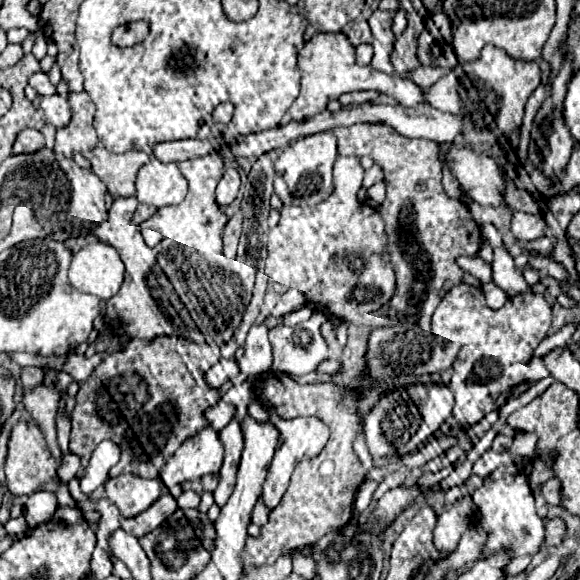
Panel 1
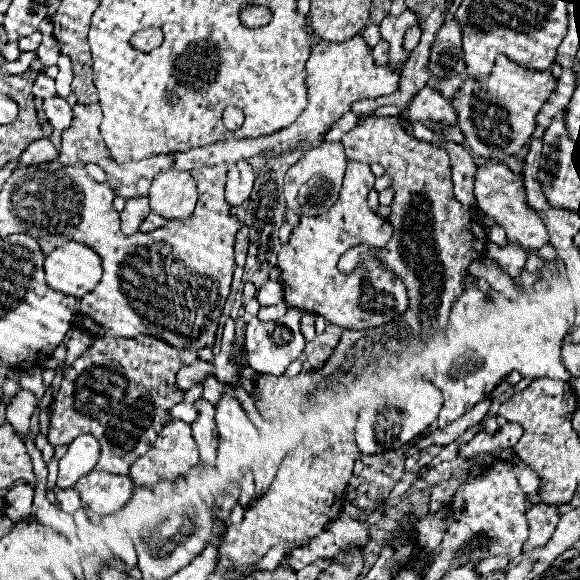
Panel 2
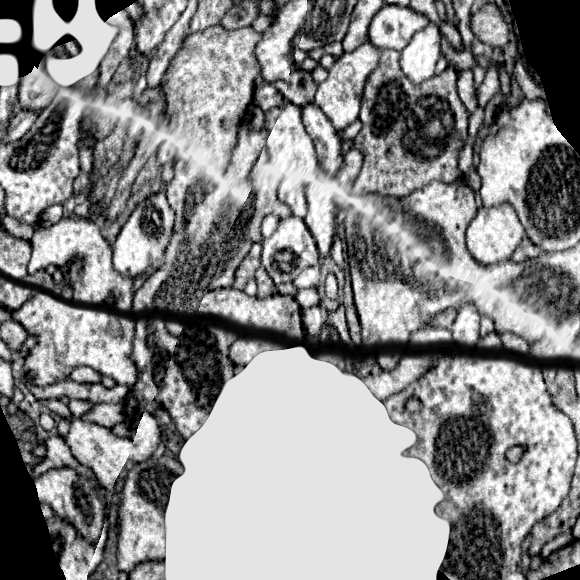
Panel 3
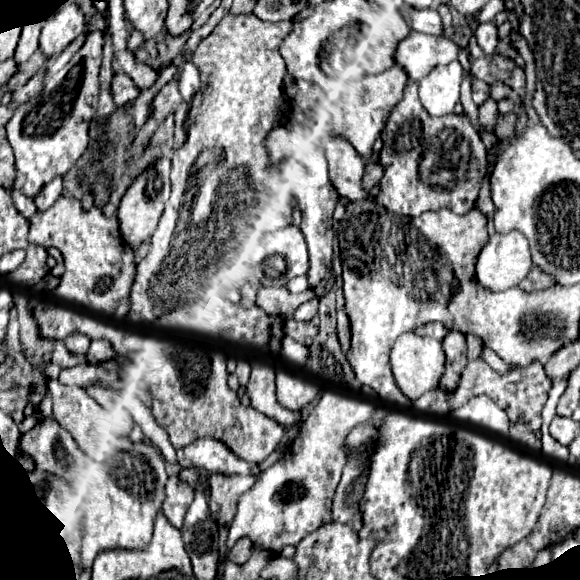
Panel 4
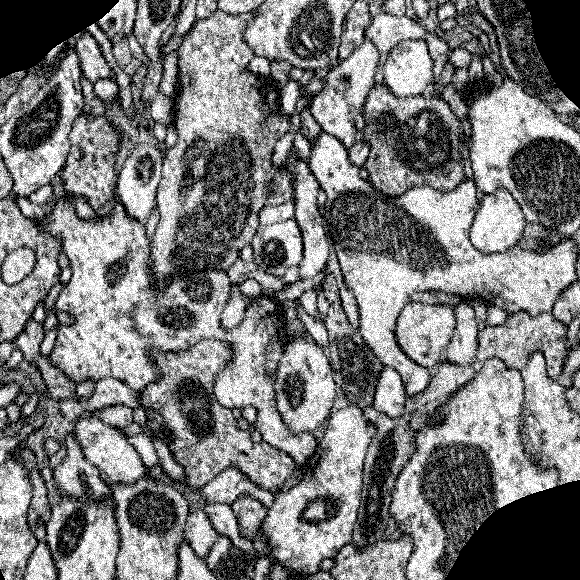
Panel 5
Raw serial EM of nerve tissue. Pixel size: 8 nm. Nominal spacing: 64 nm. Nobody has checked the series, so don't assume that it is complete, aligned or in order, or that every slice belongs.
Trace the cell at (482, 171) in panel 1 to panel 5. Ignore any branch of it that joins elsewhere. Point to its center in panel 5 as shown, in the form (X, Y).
(115, 460)

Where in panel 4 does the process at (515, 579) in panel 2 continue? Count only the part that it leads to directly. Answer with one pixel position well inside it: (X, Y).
(2, 72)

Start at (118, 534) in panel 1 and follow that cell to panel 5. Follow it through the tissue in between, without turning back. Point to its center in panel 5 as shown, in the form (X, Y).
(394, 5)

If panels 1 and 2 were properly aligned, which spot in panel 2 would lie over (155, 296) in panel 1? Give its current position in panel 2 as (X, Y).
(132, 294)

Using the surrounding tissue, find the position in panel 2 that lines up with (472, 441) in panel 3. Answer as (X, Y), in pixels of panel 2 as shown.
(190, 64)

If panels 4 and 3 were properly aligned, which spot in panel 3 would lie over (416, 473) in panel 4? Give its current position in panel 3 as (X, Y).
(439, 457)

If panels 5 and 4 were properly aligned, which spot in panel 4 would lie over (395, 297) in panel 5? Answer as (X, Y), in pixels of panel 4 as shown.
(392, 321)

